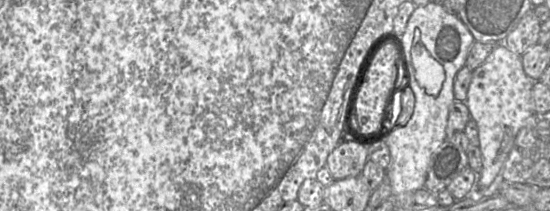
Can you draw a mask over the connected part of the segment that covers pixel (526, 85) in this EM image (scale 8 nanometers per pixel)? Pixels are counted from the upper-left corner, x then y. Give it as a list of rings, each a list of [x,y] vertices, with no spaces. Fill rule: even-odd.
[[[502,43],[495,44],[486,60],[472,71],[465,104],[471,120],[478,127],[478,147],[482,154],[479,189],[488,188],[501,173],[516,135],[526,120],[534,114],[531,94],[534,82],[525,74],[520,56]]]

